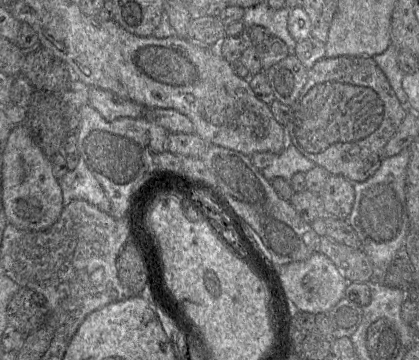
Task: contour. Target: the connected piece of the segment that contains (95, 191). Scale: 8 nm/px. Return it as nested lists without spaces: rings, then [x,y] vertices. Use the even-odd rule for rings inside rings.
[[[80,157],[76,167],[59,179],[64,206],[74,199],[83,199],[100,210],[110,213],[110,202],[85,160]]]

